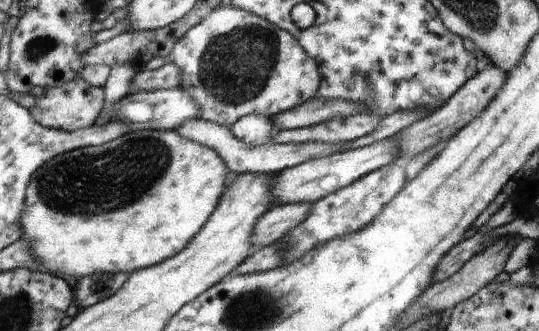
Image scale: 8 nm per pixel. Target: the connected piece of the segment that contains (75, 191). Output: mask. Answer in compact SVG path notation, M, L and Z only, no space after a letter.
M138 130L102 145L88 146L55 156L54 159L47 162L47 168L43 168L43 172L39 172L39 176L35 176L35 184L31 184L31 196L27 196L27 208L31 208L31 216L27 216L27 238L23 236L23 240L29 244L33 256L39 260L39 264L43 264L42 270L63 280L69 278L69 280L79 282L85 276L97 273L117 274L117 272L122 272L130 275L132 272L149 268L175 256L189 244L193 236L208 222L213 210L217 208L229 173L227 165L214 150L199 142L185 140L174 130Z

